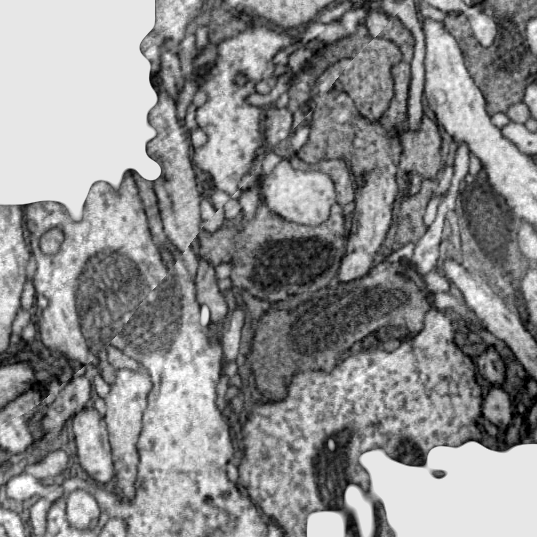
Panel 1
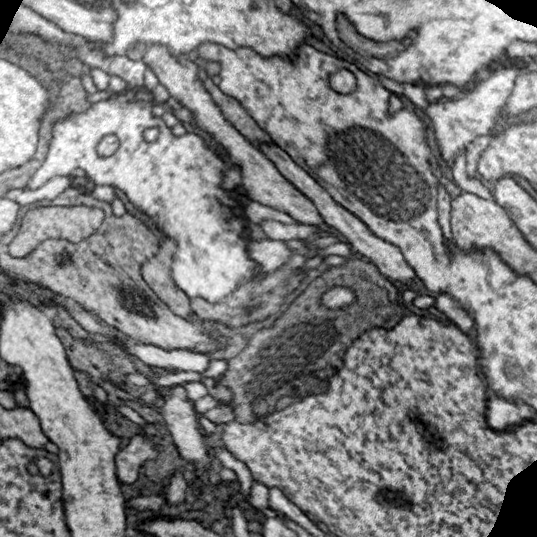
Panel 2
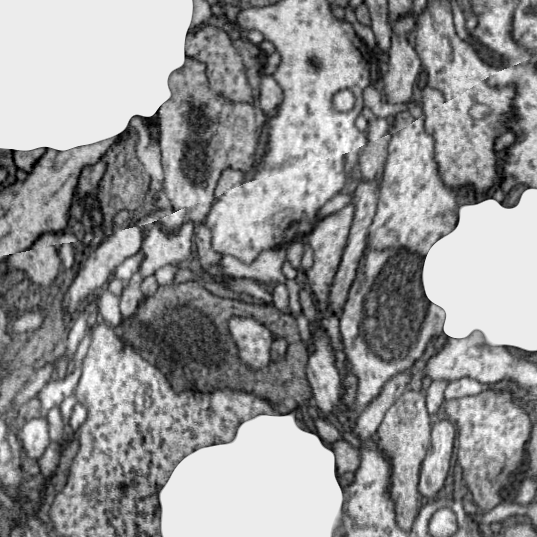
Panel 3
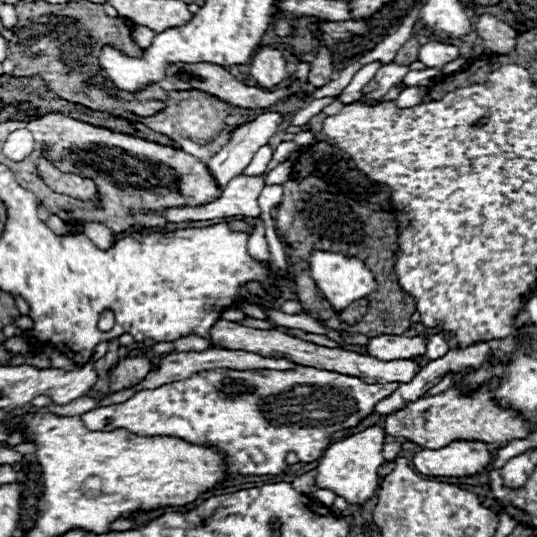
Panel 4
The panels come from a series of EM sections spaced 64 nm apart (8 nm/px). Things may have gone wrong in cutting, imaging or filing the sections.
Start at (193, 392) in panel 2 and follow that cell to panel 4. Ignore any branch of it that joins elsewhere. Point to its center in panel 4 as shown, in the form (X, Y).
(258, 166)

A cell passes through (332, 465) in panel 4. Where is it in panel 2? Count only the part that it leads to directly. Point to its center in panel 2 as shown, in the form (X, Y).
(455, 125)

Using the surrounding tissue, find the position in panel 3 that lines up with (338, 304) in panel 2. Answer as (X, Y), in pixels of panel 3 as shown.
(248, 347)

